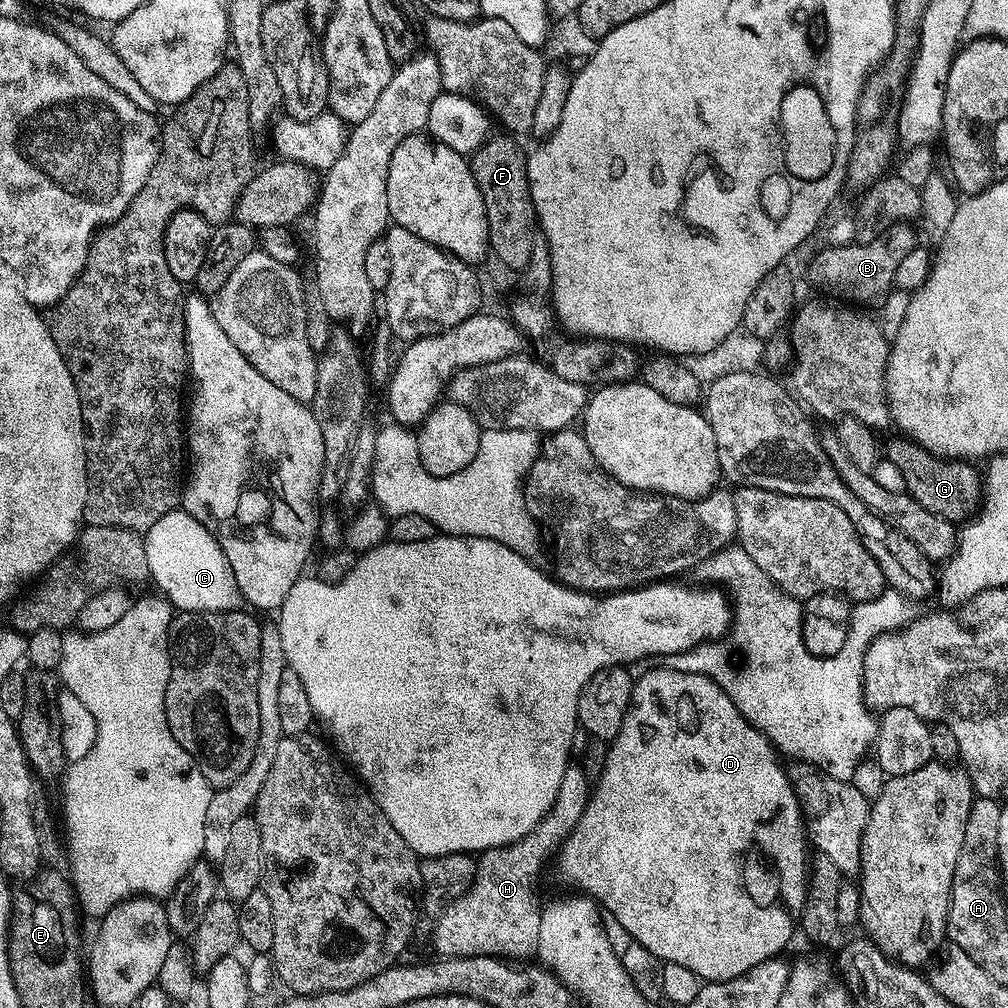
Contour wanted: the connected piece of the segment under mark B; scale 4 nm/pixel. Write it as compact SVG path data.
M908 222L891 224L882 235L863 242L836 244L824 248L808 264L808 280L825 297L864 310L879 309L894 291L894 273L898 265L918 247L916 232Z

